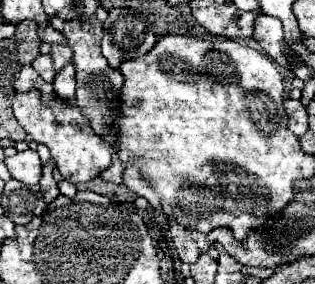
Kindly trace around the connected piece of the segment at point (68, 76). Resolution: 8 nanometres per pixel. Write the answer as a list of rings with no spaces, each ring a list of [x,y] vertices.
[[[65,64],[55,74],[53,86],[55,86],[55,92],[57,92],[59,98],[63,98],[63,100],[75,98],[75,68],[73,68],[73,64]]]

